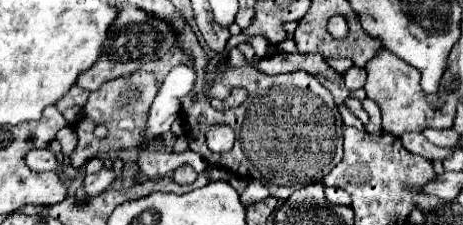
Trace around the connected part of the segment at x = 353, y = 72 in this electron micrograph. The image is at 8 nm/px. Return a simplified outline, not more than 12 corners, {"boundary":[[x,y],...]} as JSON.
{"boundary":[[357,66],[345,72],[349,90],[363,88],[365,68]]}

